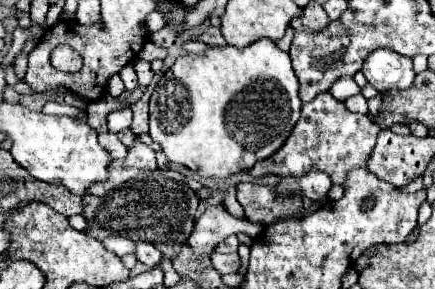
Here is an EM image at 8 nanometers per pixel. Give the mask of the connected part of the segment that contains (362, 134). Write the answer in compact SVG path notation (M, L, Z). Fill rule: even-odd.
M324 92L312 102L302 104L302 116L284 146L270 158L256 162L250 174L264 176L272 172L280 176L302 176L316 168L330 174L332 182L342 186L350 168L366 166L366 156L372 152L378 132L380 128L366 114L350 112L342 102L334 100L330 92Z

